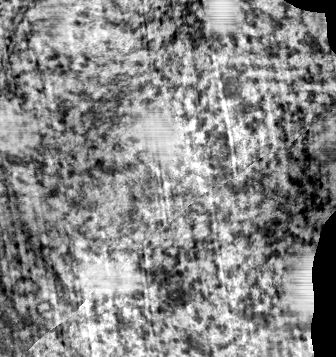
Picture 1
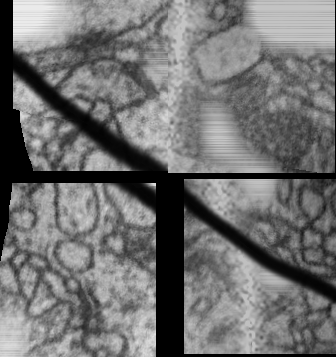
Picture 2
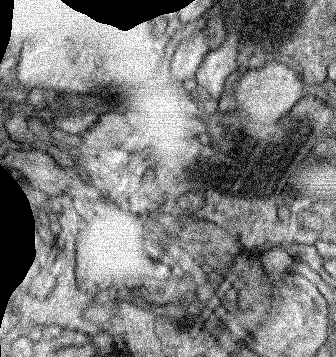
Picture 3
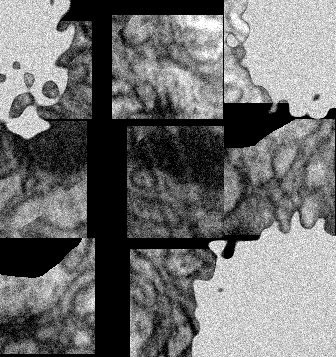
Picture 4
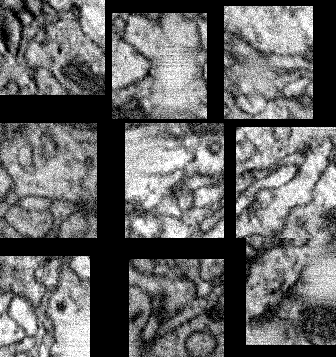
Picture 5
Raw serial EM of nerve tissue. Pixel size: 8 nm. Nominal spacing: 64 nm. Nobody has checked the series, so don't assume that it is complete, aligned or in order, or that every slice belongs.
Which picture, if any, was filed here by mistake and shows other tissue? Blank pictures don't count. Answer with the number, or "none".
1

